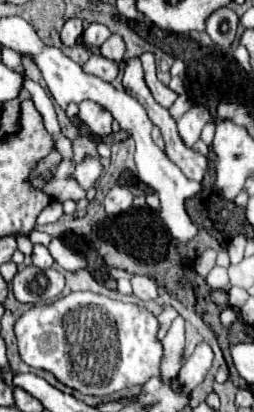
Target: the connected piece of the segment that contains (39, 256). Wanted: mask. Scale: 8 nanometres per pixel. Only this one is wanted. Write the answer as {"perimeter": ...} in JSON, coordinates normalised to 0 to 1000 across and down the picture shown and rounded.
{"perimeter":[[[134,595],[126,638],[134,638],[150,653],[189,653],[189,648],[205,648],[213,629],[205,629],[205,619],[189,614],[189,600],[173,600],[173,595]]]}

